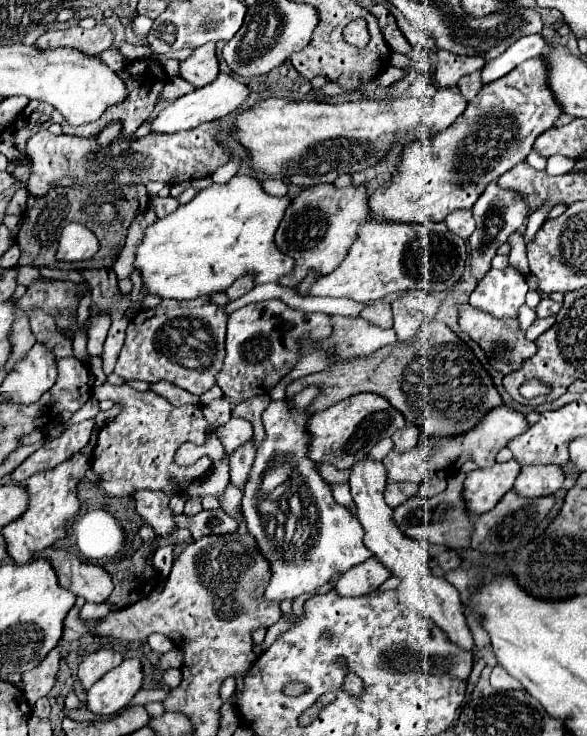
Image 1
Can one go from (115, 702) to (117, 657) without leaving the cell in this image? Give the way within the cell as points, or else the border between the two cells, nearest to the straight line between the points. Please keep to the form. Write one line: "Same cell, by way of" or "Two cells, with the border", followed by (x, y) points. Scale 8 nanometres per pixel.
Two cells, with the border (87, 691), (107, 672), (119, 666), (124, 659)

